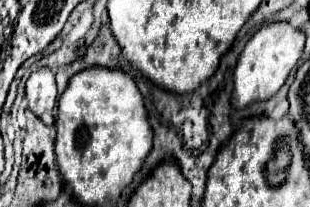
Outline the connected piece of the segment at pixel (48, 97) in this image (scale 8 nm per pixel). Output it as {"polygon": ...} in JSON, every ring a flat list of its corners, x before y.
{"polygon":[[50,68,34,70,26,82,28,108,36,116,42,116,46,110,52,110,56,106,56,96,58,92,56,92,54,72]]}

